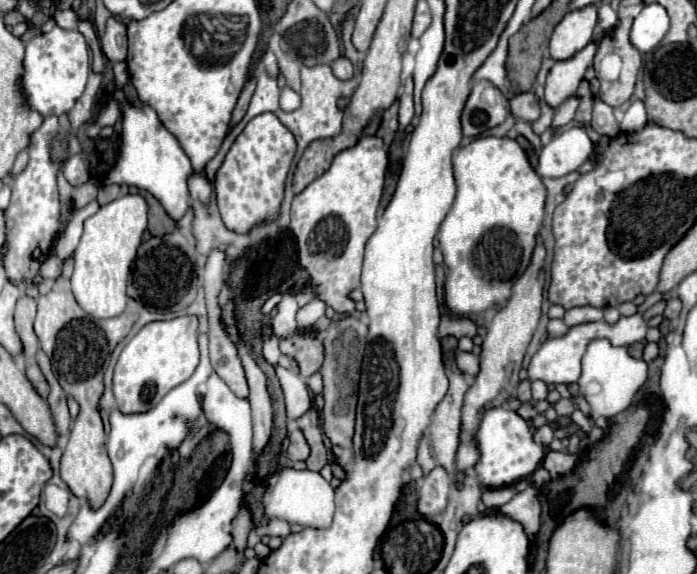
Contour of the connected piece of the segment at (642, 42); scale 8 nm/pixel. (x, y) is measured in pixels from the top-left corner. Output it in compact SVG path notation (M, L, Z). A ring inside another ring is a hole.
M658 3L646 5L642 13L634 19L630 41L638 51L650 53L664 39L668 27L670 27L670 19L666 9Z

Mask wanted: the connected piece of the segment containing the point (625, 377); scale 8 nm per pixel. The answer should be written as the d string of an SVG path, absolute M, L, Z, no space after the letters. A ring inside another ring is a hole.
M596 339L588 345L582 357L582 375L578 379L580 395L590 403L594 417L616 417L632 403L638 389L644 385L648 365L644 359L630 357L626 347L612 347L606 339Z

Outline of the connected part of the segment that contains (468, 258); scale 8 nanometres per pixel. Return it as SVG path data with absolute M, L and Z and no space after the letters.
M480 137L466 147L460 147L454 153L454 177L458 187L456 199L440 225L438 241L448 267L446 305L454 317L470 317L486 311L498 301L506 301L514 281L528 267L536 235L542 229L546 189L542 179L530 167L524 149L508 137Z

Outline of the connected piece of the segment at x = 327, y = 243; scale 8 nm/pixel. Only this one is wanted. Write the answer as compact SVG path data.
M364 135L354 147L338 153L330 169L292 201L290 215L292 231L298 239L300 265L308 271L316 297L338 313L350 313L354 309L348 293L360 285L364 247L376 231L376 211L384 191L386 167L388 151L384 141L376 135Z

